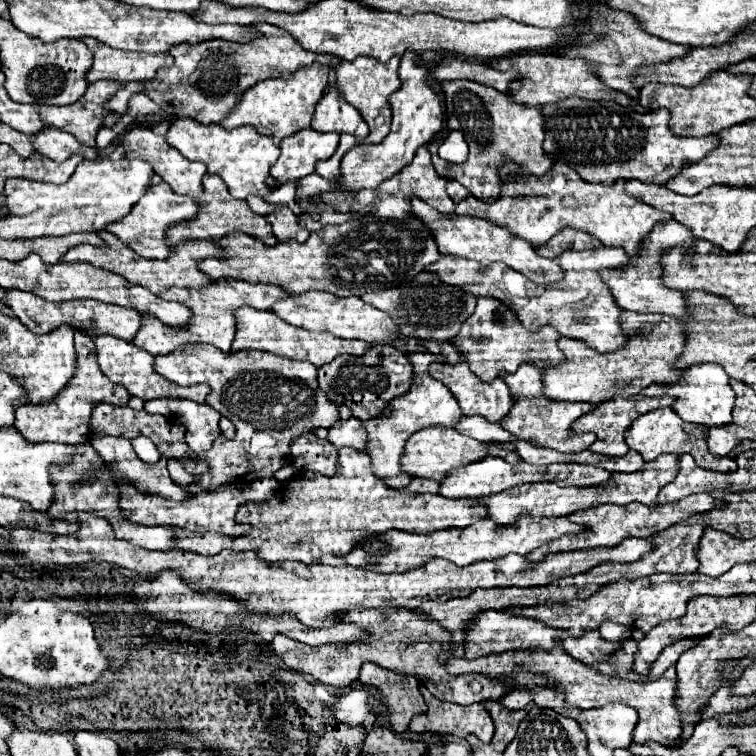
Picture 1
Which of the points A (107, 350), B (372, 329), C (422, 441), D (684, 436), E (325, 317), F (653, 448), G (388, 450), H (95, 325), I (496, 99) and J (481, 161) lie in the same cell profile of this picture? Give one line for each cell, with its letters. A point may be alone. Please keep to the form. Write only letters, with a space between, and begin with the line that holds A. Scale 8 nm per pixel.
A
B E
C
D F
G
H
I J

